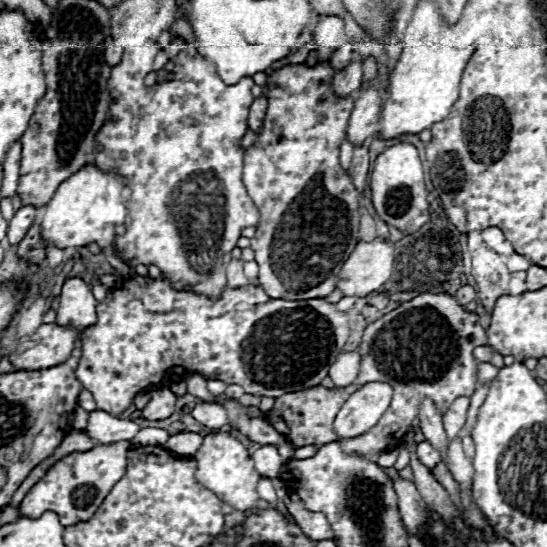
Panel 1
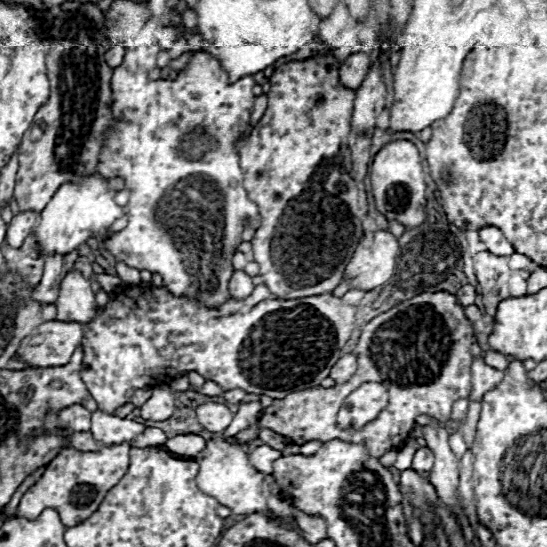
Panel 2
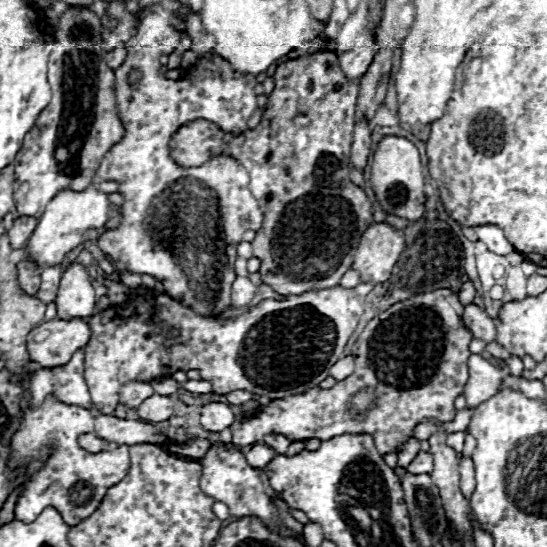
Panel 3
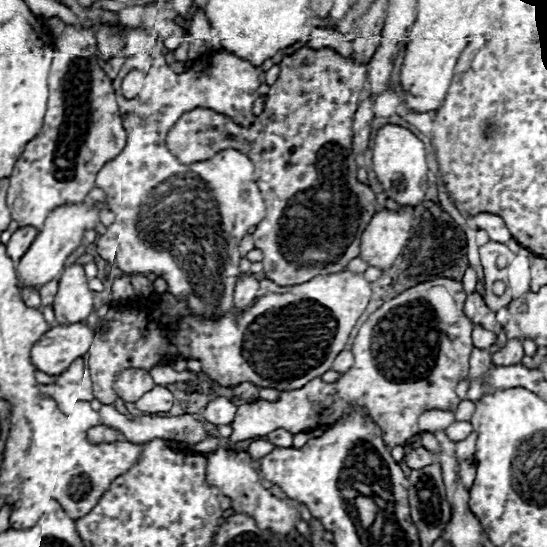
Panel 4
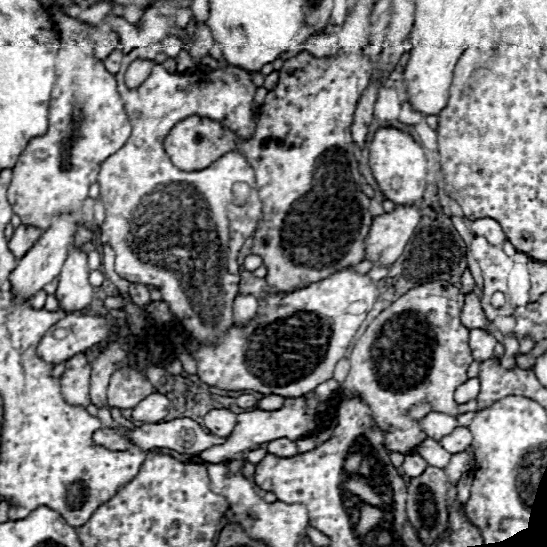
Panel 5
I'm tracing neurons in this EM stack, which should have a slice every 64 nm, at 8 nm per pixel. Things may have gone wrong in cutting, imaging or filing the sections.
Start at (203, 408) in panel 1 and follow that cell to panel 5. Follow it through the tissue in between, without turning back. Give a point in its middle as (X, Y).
(221, 422)

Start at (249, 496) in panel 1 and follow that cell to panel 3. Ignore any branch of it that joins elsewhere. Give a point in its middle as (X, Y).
(226, 476)

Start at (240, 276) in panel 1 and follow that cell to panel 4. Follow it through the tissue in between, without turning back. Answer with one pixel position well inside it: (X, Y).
(246, 289)

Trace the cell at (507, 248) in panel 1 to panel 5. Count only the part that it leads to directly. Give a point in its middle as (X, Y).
(488, 228)

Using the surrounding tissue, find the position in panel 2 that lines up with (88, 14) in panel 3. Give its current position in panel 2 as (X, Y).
(88, 14)

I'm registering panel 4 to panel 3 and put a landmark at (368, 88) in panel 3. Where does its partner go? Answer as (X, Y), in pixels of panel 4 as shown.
(370, 80)

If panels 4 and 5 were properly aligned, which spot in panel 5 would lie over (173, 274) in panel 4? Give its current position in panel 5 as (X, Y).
(171, 282)

